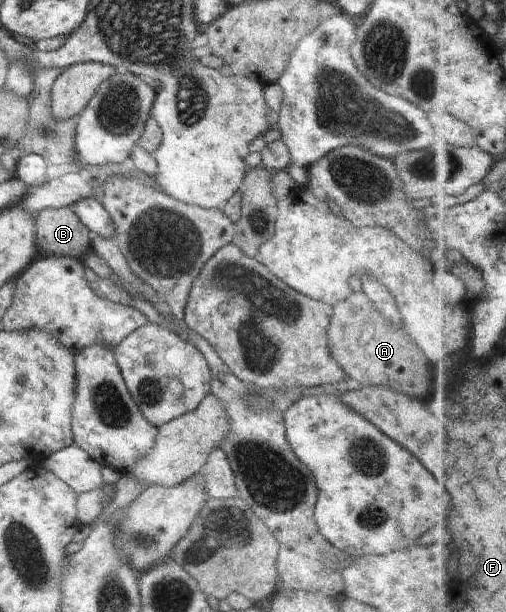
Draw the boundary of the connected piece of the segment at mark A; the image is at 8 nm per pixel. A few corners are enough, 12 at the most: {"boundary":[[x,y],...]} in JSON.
{"boundary":[[363,292],[327,340],[350,379],[425,401],[426,354]]}

